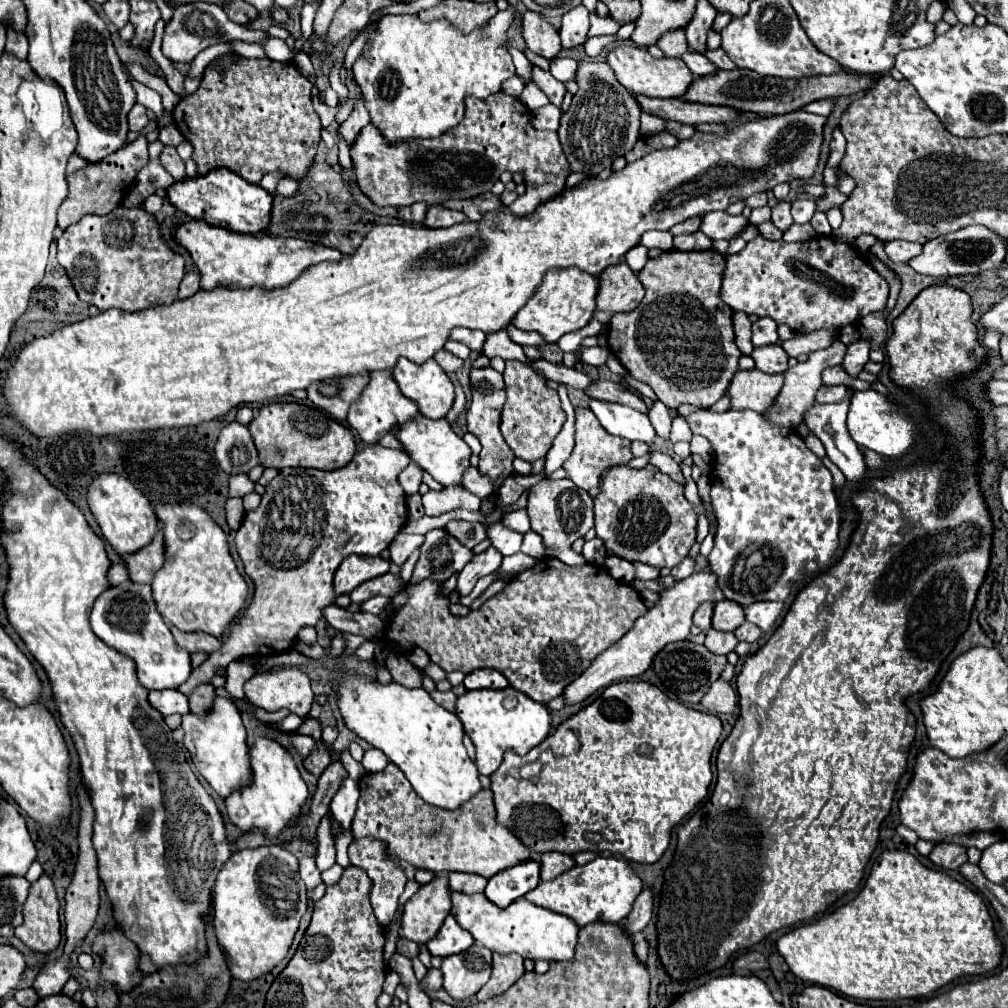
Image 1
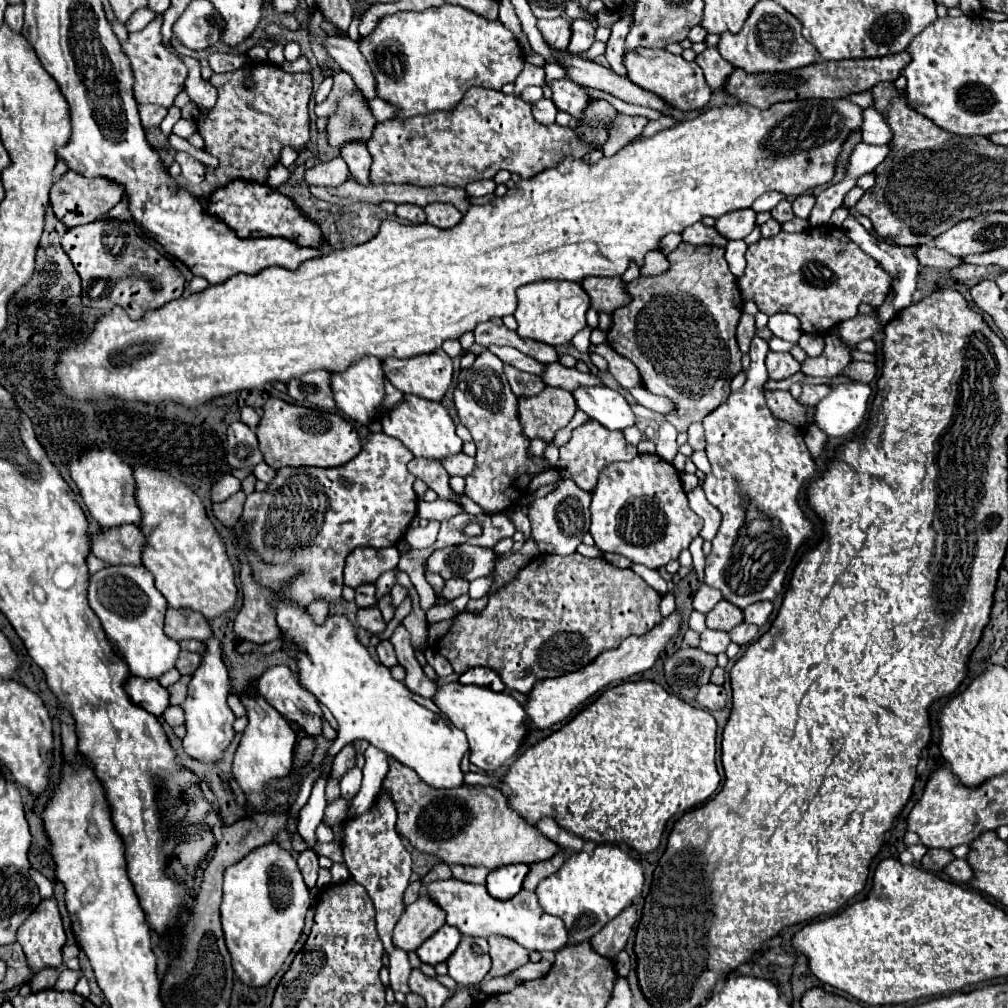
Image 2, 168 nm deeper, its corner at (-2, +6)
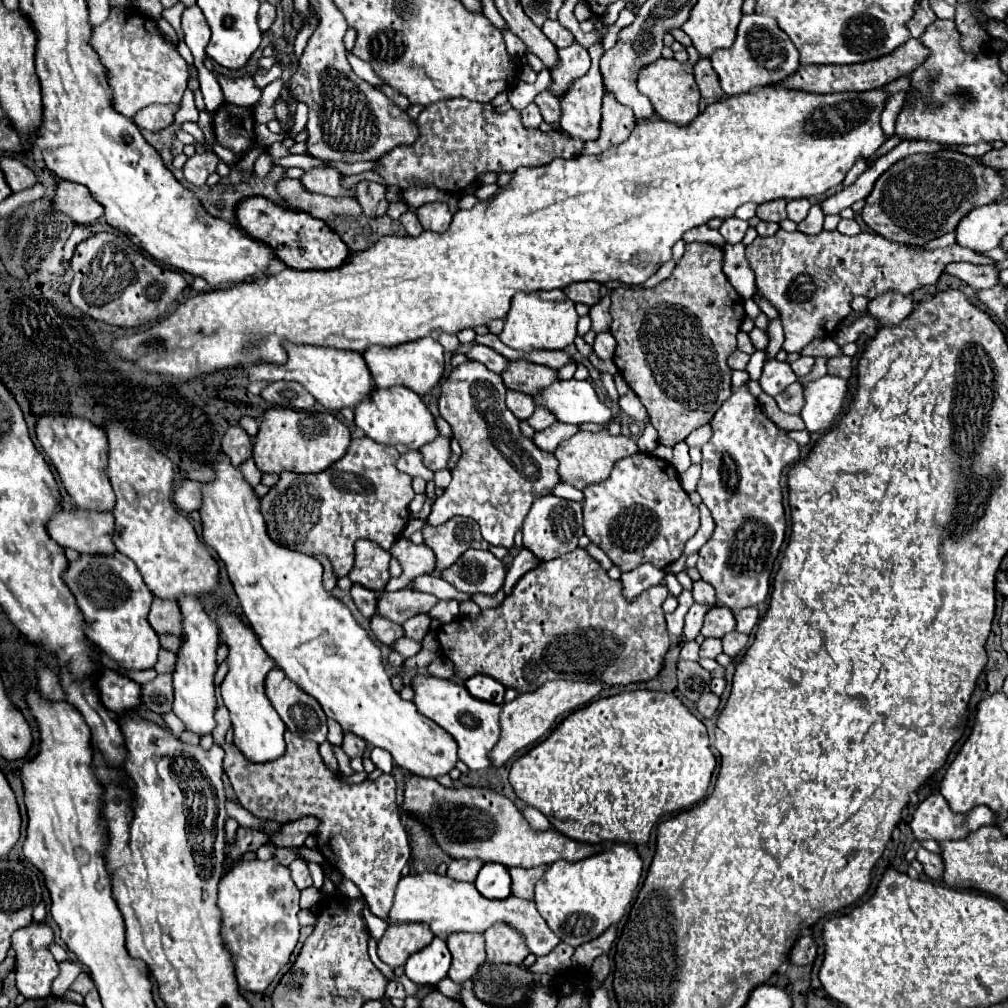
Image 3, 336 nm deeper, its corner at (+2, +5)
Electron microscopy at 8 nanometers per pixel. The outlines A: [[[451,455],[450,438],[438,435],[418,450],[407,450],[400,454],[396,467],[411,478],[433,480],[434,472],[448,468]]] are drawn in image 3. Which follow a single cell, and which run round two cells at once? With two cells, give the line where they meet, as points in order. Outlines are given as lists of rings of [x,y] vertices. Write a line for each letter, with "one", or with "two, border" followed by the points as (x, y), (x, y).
A: two, border (417, 450), (420, 452), (422, 462), (433, 472)

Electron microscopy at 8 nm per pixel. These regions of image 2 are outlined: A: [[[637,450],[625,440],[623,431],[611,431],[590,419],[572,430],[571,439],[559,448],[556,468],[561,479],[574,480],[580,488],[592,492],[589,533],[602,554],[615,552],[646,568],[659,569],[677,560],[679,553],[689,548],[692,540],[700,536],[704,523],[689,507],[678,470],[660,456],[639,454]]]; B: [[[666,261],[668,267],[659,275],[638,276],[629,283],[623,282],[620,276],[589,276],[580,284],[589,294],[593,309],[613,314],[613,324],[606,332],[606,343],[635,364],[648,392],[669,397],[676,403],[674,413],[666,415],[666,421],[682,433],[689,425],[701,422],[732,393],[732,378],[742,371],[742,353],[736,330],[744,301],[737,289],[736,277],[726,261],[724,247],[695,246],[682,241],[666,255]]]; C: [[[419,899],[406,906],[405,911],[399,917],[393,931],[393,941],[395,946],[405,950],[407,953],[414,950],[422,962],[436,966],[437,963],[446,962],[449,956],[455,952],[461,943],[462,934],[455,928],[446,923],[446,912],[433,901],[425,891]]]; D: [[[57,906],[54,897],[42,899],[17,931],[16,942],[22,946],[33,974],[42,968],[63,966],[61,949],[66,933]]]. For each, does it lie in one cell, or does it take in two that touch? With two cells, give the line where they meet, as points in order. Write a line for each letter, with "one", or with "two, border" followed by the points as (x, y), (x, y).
A: two, border (638, 454), (629, 460), (609, 463), (598, 475), (592, 491)
B: two, border (626, 283), (625, 288), (631, 300), (625, 305), (618, 307), (612, 313)
C: two, border (446, 923), (428, 937), (416, 951)
D: one

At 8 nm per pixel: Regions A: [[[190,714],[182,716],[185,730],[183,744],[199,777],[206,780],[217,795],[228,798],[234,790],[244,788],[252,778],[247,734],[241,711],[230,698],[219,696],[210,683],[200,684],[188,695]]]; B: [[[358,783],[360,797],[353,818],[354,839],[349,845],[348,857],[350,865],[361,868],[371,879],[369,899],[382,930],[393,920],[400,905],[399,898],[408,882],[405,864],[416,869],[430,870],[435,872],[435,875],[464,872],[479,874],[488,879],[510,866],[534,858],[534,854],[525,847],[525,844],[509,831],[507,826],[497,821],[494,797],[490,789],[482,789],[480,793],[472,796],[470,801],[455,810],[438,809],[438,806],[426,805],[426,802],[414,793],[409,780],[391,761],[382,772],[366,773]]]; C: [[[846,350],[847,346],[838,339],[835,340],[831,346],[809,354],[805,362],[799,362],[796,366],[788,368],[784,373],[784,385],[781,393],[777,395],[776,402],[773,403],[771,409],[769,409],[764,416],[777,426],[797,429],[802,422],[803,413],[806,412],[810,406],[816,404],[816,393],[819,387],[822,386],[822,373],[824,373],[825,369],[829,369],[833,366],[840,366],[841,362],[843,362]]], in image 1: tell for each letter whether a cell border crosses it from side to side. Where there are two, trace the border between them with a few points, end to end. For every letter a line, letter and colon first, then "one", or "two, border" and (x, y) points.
A: two, border (216, 694), (212, 699), (208, 712), (204, 716), (190, 713)
B: two, border (354, 839), (364, 835), (380, 839), (385, 843), (387, 851), (404, 864)
C: one

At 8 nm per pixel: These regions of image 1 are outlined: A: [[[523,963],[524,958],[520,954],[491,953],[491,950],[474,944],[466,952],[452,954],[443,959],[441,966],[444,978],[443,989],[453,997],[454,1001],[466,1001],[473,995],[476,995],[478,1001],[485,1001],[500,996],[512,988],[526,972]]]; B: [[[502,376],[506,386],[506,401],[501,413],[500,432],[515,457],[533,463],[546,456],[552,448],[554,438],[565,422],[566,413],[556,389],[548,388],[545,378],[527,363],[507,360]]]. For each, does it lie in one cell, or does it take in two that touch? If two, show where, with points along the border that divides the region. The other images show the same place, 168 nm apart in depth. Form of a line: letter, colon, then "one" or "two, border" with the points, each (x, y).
A: two, border (492, 953), (489, 979), (476, 994)
B: one

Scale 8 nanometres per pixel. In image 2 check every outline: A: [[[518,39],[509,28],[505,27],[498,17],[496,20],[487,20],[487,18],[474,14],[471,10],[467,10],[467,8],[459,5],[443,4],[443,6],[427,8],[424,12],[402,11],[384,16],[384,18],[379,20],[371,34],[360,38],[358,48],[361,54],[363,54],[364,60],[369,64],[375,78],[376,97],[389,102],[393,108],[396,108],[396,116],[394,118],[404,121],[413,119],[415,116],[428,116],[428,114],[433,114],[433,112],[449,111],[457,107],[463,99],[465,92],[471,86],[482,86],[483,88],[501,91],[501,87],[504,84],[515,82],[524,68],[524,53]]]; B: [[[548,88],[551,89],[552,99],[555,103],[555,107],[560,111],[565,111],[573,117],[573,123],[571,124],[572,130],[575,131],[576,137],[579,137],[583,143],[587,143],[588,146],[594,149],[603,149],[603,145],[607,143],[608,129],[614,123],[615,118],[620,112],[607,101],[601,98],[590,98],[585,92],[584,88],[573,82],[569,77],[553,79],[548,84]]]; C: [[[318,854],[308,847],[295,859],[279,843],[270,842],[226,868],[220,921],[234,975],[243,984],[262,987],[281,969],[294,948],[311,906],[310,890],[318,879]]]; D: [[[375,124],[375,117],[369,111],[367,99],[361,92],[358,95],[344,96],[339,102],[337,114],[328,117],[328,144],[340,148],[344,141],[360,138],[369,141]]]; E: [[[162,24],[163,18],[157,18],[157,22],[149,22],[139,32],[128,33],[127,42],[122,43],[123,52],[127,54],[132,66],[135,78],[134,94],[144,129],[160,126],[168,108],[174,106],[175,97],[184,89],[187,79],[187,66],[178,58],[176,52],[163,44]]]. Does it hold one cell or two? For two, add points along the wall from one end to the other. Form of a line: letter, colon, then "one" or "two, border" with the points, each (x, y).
A: one
B: two, border (590, 98), (579, 118), (573, 121)
C: two, border (296, 859), (303, 881), (310, 889)
D: one
E: two, border (138, 105), (150, 102), (164, 106), (167, 109)

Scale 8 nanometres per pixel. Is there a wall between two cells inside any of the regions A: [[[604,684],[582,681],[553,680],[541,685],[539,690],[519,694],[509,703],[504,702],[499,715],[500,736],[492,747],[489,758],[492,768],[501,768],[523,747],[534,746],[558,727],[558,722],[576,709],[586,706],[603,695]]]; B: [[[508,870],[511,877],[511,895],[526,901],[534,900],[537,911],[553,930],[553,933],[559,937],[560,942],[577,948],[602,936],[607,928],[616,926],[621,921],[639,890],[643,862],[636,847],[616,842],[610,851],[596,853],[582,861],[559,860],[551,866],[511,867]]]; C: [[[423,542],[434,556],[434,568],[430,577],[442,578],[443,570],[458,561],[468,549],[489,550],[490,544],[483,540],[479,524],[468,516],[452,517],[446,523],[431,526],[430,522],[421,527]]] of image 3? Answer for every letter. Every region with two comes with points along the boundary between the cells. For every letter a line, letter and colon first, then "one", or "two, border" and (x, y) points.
A: one
B: two, border (548, 866), (534, 885), (534, 899)
C: one

